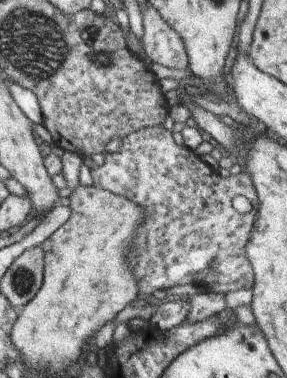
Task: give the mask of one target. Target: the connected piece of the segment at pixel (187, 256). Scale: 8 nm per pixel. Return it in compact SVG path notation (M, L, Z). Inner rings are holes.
M162 125L145 127L121 137L118 149L109 154L105 153L103 164L94 167L90 169L90 174L95 188L126 198L145 209L148 214L132 234L134 241L130 244L130 248L133 249L130 271L136 280L138 290L131 306L152 303L154 301L151 294L155 290L165 290L181 284L194 284L207 291L221 294L252 287L253 273L245 256L244 246L258 206L254 186L245 172L219 177L217 172L193 154L191 149L174 143L170 132ZM234 196L245 196L249 200L249 212L237 213L231 207L231 199Z

